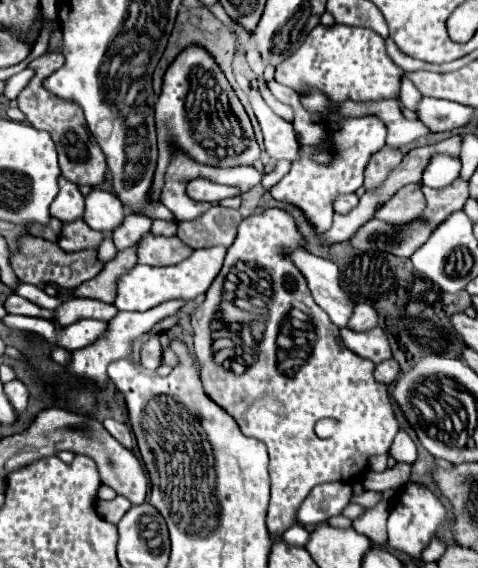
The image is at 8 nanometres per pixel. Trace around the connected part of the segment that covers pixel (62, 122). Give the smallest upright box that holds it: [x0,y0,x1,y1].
[18,50,106,186]

